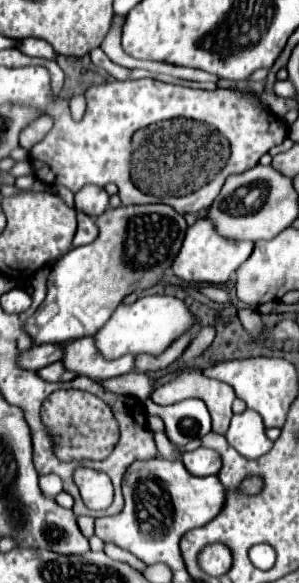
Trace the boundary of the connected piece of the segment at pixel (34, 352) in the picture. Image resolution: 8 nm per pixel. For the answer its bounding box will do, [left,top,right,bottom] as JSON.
[17,344,63,370]

